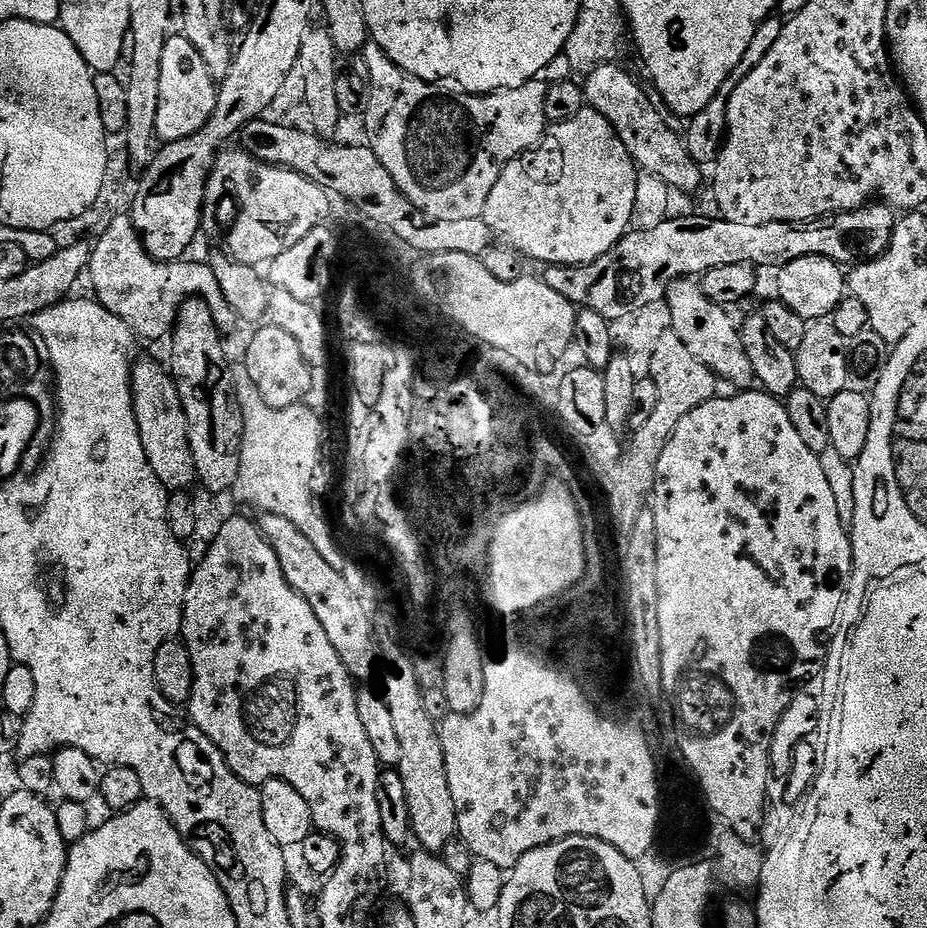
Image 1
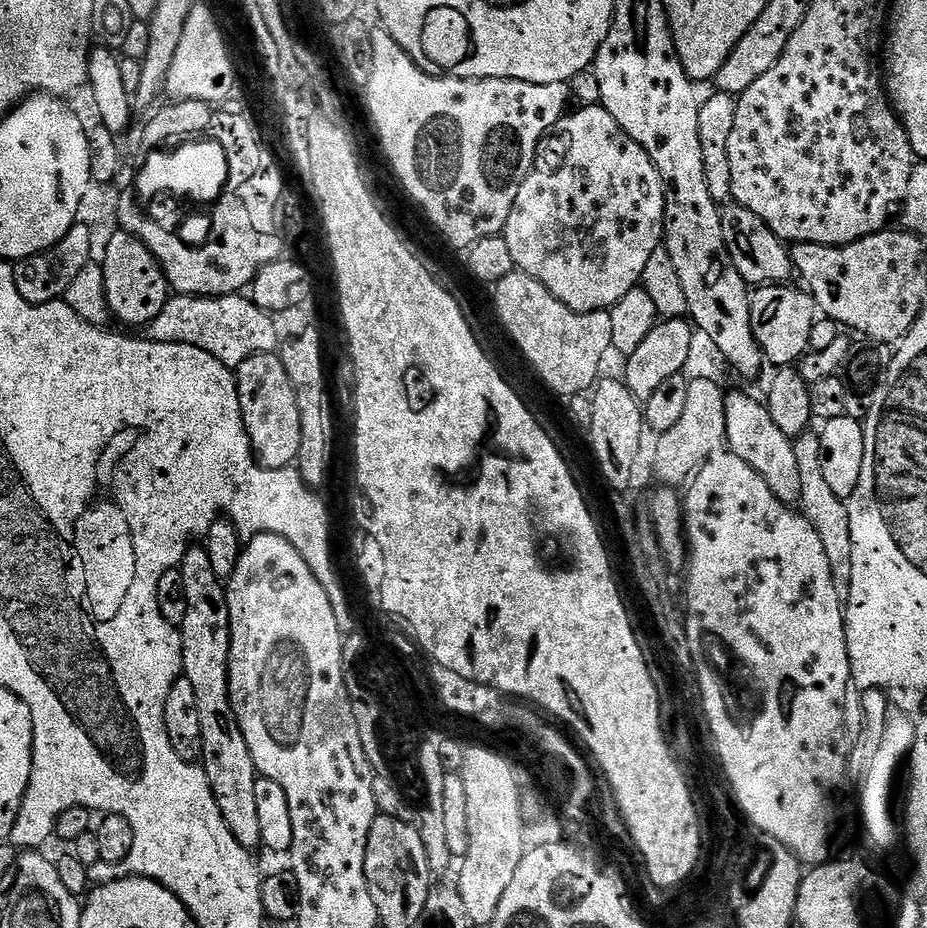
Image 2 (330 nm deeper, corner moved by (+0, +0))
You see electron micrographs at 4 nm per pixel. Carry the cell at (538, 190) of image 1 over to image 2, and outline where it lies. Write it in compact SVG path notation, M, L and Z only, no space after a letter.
M580 106L577 109L577 112L573 116L571 113L566 120L568 140L571 143L566 164L556 172L534 170L528 175L526 182L522 182L522 190L518 190L518 198L510 210L510 218L506 222L502 235L506 246L510 246L510 258L514 258L516 268L521 272L530 274L530 278L542 282L542 286L546 286L546 290L550 290L550 294L554 294L554 298L558 298L575 312L603 312L611 310L620 299L638 287L643 278L646 262L650 262L651 254L662 245L665 183L659 170L654 166L654 162L649 158L646 149L638 142L634 142L634 138L630 138L630 134L626 134L626 130L622 130L622 126L618 126L618 122L614 122L614 118L604 107Z

